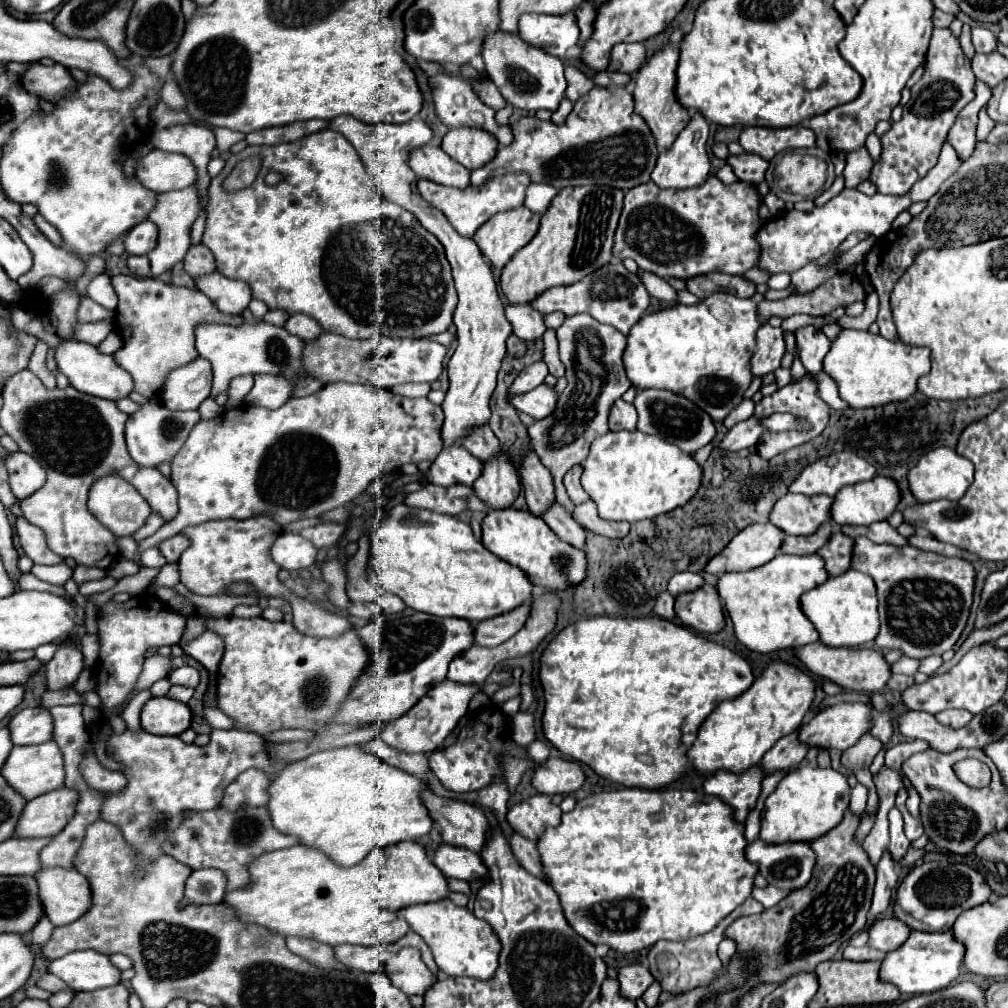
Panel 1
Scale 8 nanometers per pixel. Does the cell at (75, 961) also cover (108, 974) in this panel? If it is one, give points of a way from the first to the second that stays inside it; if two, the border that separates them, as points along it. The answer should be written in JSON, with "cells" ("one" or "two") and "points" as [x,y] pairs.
{"cells":"one","points":[[87,966]]}

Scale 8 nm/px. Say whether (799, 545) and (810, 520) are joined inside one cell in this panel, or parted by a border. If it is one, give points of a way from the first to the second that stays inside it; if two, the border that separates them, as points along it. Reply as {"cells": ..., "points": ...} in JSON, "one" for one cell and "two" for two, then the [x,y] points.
{"cells":"two","points":[[785,535],[809,536],[817,533],[821,525],[824,525],[826,522],[831,521]]}

